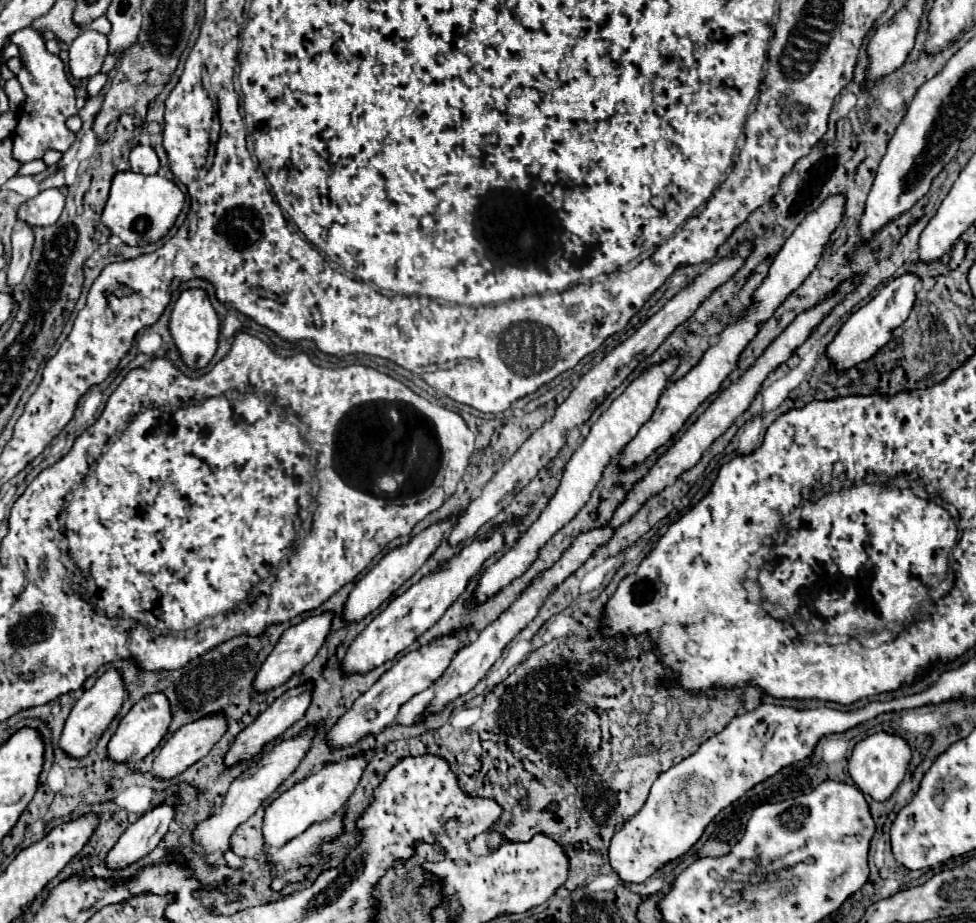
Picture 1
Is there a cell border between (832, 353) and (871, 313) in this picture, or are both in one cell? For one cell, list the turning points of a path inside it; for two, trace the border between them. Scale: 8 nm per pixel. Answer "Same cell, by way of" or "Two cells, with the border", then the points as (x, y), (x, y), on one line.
Same cell, by way of (854, 332)

